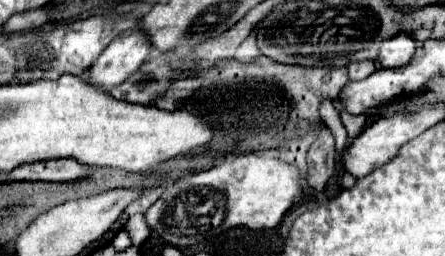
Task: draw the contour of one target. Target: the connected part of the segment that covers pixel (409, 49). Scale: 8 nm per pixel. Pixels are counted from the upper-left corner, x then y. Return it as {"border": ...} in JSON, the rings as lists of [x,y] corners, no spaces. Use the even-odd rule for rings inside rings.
{"border":[[[399,34],[395,38],[381,42],[379,62],[383,68],[399,68],[413,58],[415,50],[417,50],[417,42],[407,34]]]}

